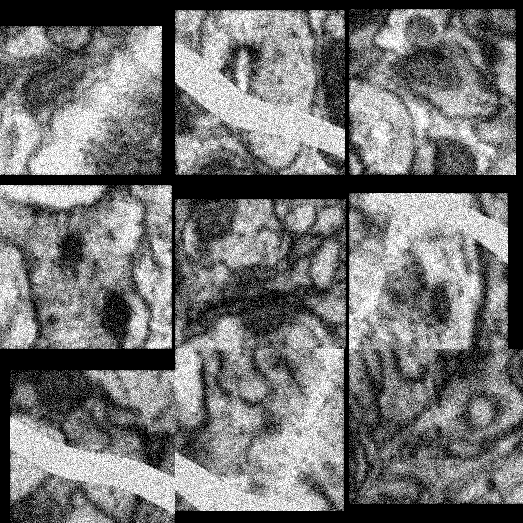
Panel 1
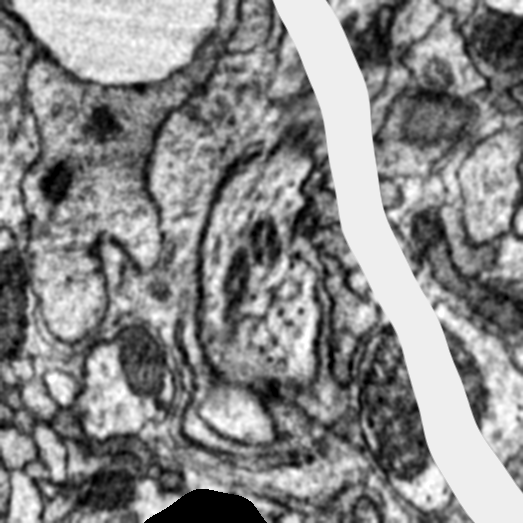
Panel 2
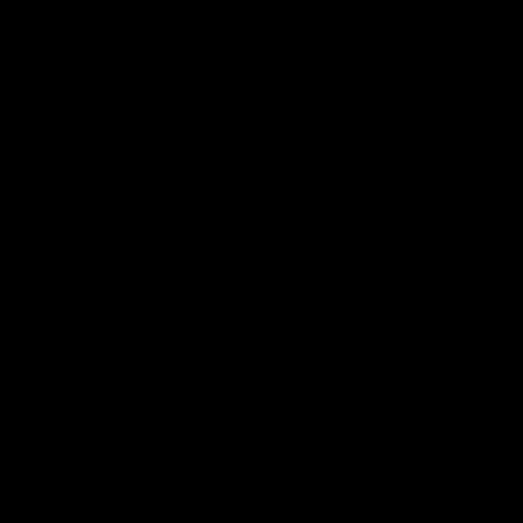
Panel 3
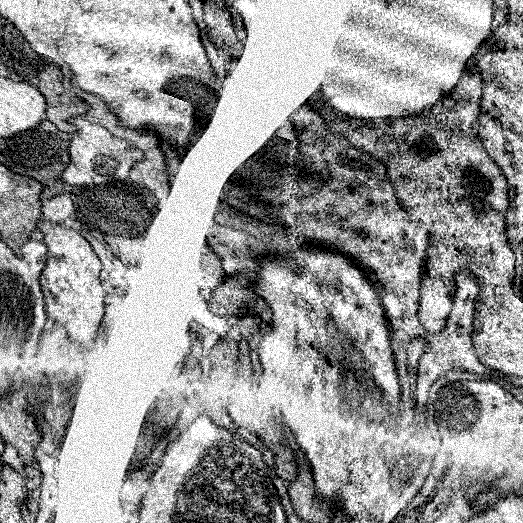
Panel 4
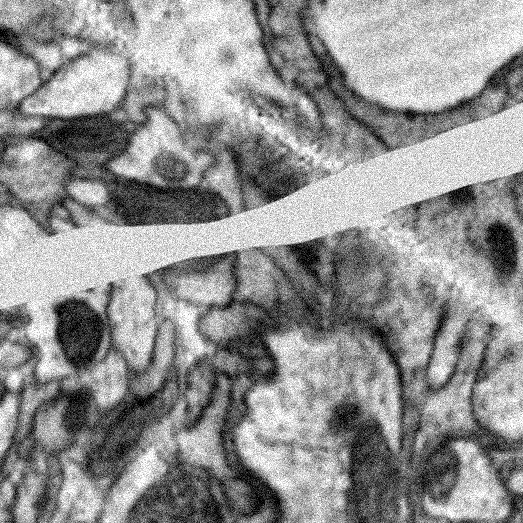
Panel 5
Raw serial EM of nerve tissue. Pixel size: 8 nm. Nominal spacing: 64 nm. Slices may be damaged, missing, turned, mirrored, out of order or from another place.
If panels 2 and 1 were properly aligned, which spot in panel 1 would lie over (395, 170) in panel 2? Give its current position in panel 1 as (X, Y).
(474, 114)

